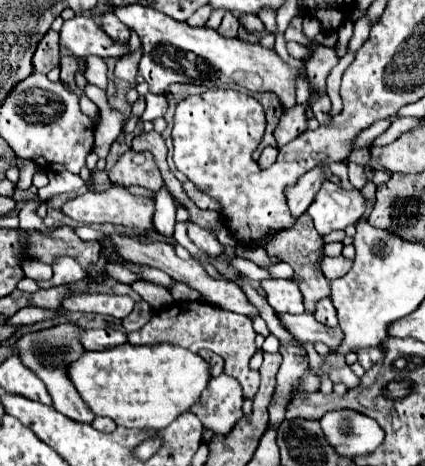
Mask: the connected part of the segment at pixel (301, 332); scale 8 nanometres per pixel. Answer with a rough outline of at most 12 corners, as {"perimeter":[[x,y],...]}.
{"perimeter":[[311,313],[279,315],[303,343],[339,347],[343,331],[319,323]]}

